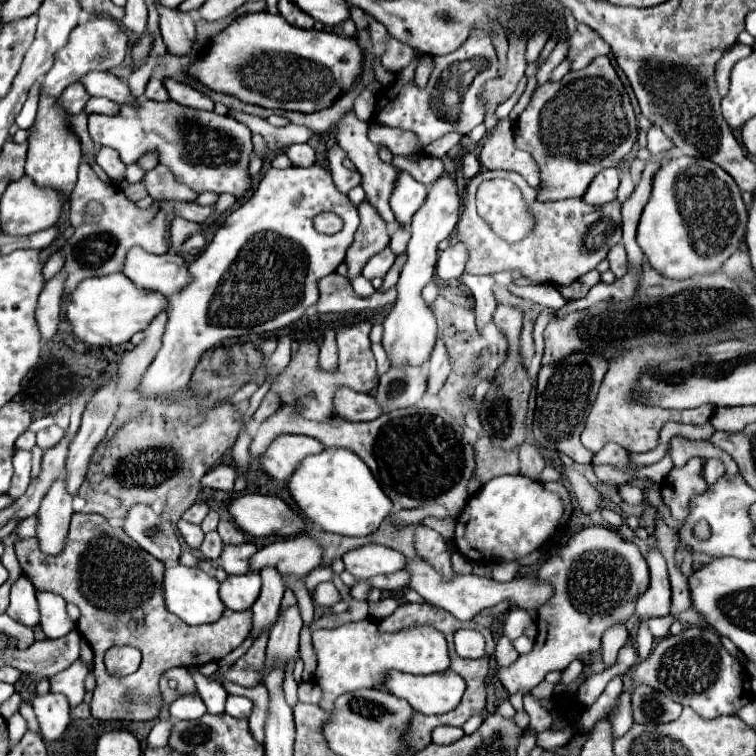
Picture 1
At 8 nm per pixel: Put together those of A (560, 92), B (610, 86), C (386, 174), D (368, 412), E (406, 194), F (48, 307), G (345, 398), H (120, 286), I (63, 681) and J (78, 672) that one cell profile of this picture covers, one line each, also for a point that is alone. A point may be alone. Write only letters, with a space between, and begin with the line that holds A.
A B
C
D G
E
F
H
I J

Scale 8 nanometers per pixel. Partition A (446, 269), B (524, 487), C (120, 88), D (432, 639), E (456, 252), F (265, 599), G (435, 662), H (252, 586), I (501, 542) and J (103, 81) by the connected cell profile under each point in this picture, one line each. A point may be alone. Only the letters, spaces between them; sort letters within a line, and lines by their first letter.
A E
B I
C J
D G
F
H

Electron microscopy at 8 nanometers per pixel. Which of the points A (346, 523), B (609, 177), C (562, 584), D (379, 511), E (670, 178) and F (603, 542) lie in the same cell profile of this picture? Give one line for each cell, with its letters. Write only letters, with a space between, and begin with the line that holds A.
A D
B
C F
E

